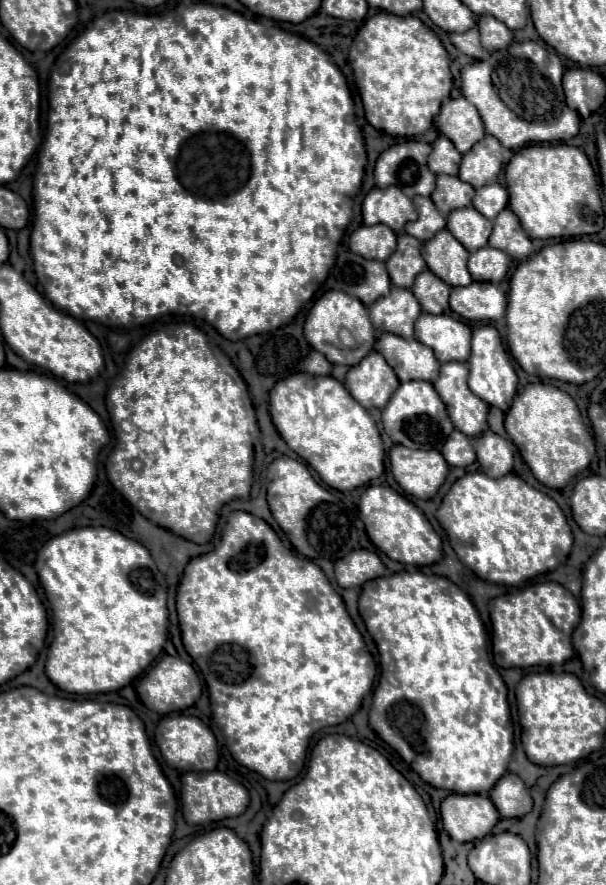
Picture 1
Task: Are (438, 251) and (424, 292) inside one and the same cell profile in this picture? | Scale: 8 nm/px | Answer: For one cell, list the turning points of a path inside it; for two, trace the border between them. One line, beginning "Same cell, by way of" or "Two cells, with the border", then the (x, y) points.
Two cells, with the border (427, 268), (431, 272), (433, 272), (435, 276), (442, 278), (443, 282), (446, 282), (449, 286), (452, 287)

